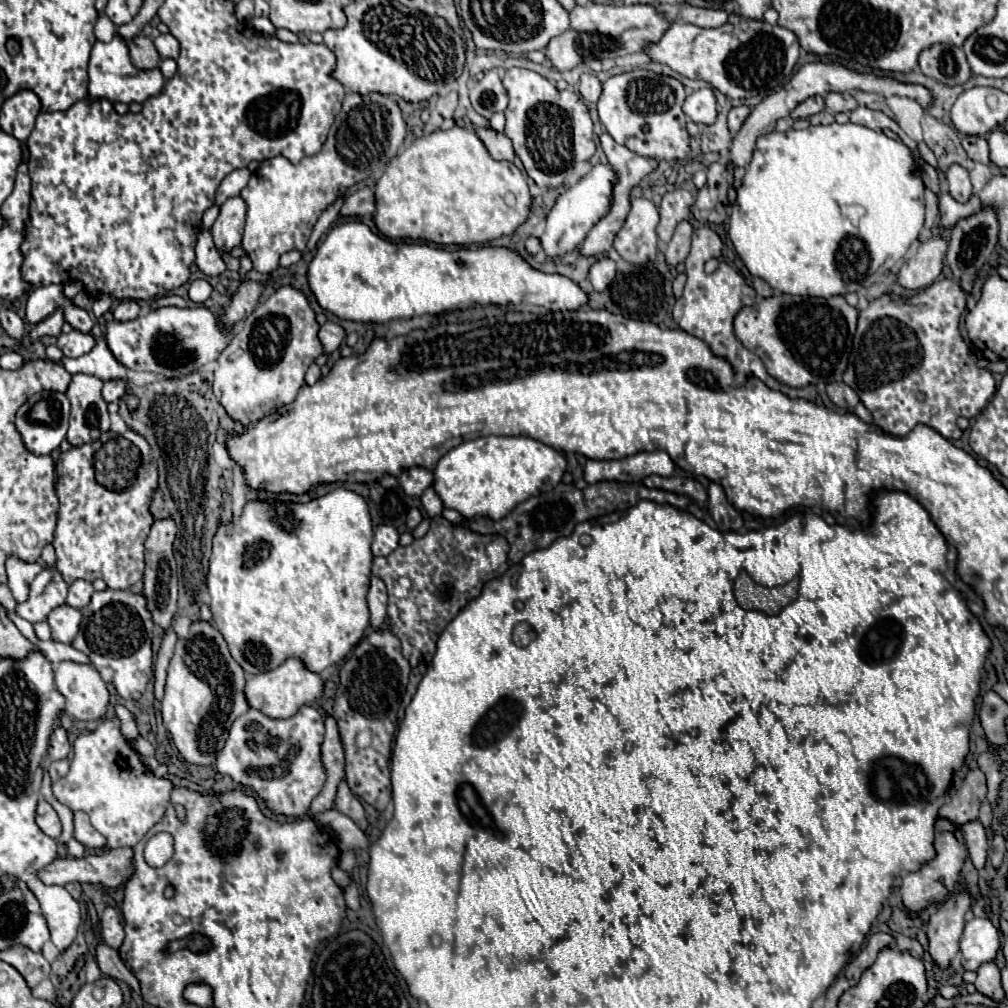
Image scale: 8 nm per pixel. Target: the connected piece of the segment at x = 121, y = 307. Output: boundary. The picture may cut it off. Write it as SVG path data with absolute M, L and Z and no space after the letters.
M122 300L122 302L118 302L118 306L112 310L112 314L114 314L116 320L126 322L126 320L136 318L136 316L138 316L138 310L140 310L140 306L136 304L136 300Z

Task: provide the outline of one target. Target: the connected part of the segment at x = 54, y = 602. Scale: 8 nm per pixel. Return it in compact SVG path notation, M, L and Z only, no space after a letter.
M42 566L42 572L30 584L28 600L16 604L16 614L32 624L42 622L46 620L48 610L52 610L52 606L60 606L60 602L64 602L66 592L68 592L68 584L64 582L58 568Z

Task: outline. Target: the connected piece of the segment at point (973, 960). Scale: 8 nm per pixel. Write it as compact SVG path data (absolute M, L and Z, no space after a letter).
M972 918L970 922L966 922L964 932L960 936L960 952L962 952L962 966L966 970L976 970L980 964L984 962L992 962L996 958L1000 950L1000 938L998 938L998 930L994 928L994 924L988 918Z

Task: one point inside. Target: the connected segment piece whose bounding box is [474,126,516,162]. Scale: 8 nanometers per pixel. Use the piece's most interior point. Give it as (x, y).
(499, 146)

